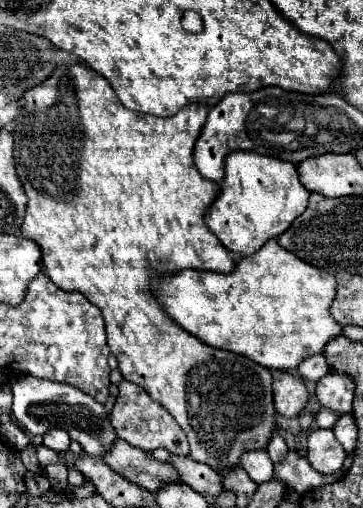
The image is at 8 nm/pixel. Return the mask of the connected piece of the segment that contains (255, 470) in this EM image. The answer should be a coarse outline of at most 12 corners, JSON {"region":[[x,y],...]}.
{"region":[[265,449],[241,455],[241,465],[257,483],[273,477]]}

